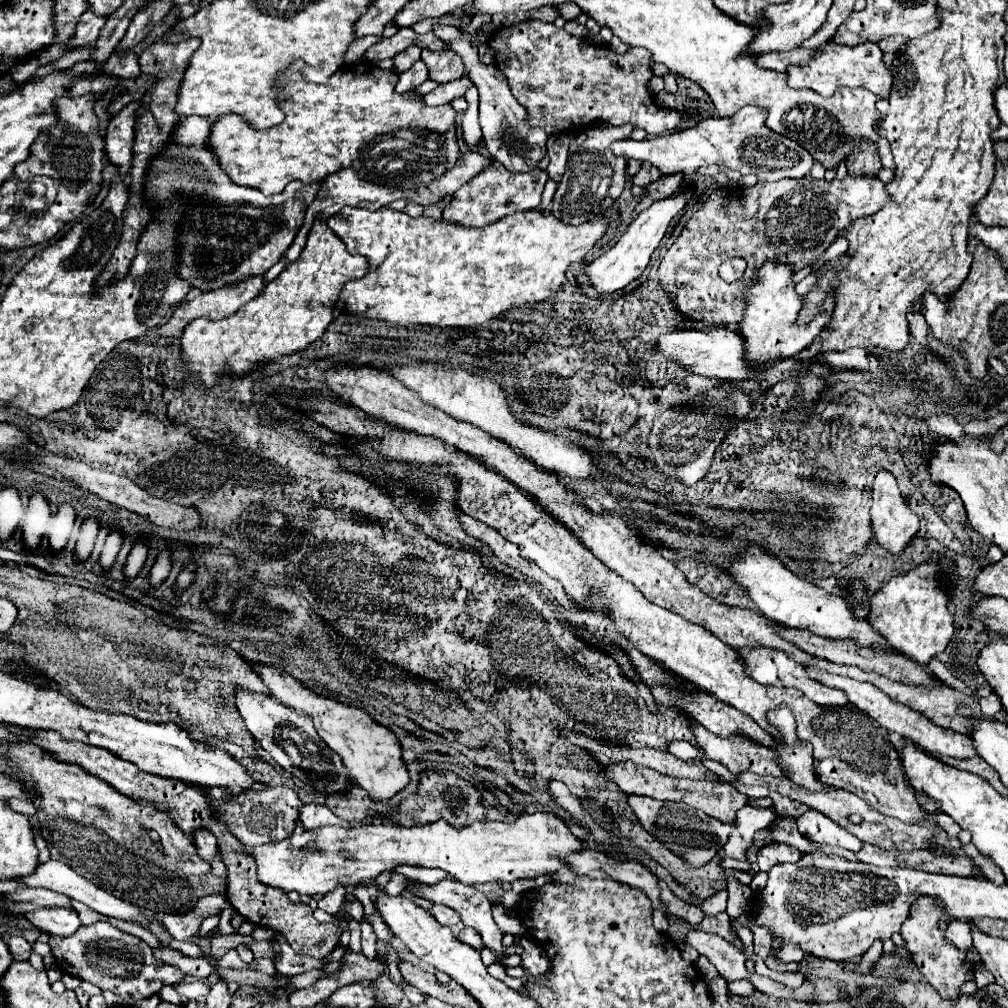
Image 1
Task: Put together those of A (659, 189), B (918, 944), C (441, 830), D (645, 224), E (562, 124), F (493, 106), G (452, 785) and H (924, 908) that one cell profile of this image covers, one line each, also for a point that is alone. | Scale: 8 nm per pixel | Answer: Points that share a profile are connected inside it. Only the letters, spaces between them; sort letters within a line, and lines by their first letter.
A
B H
C
D
E
F
G

